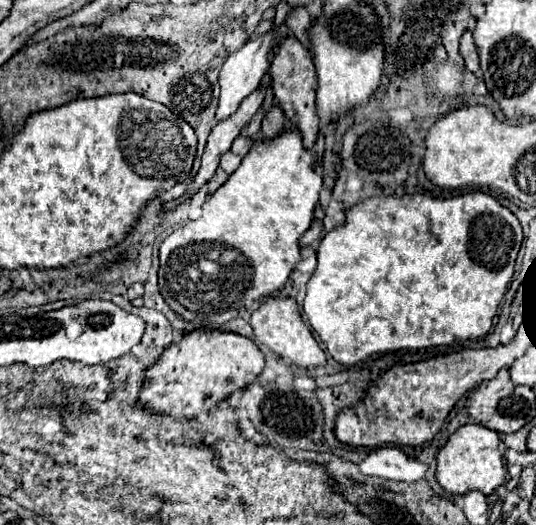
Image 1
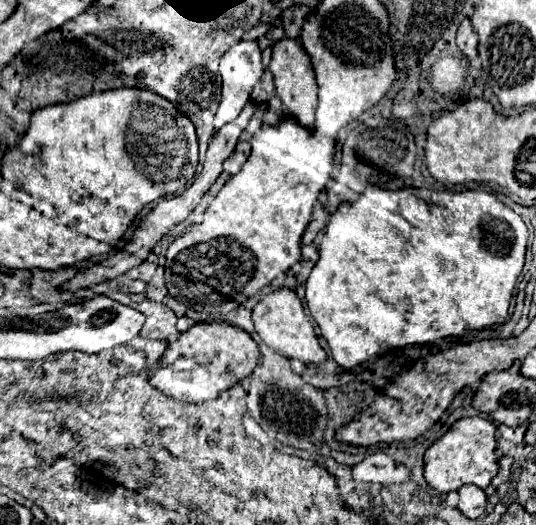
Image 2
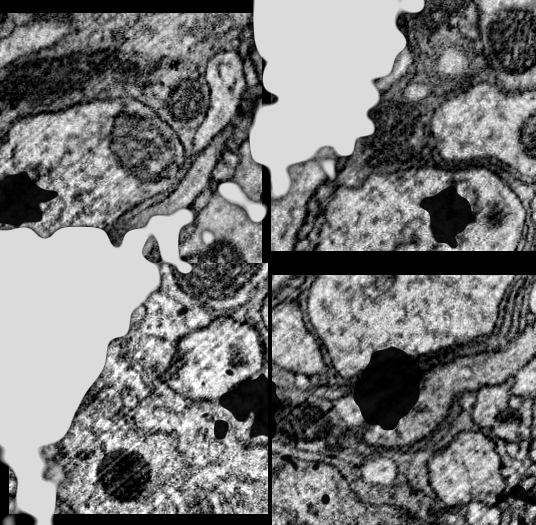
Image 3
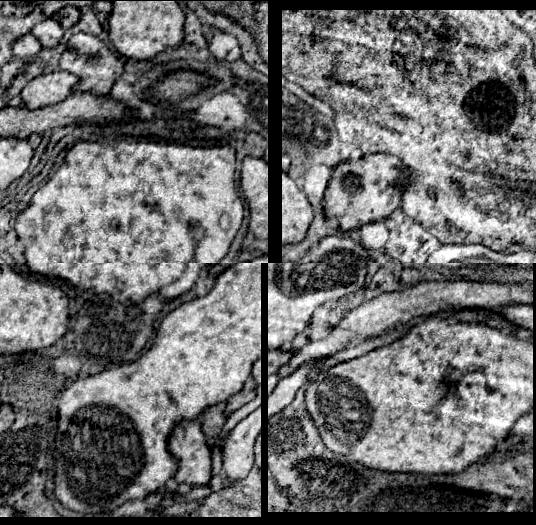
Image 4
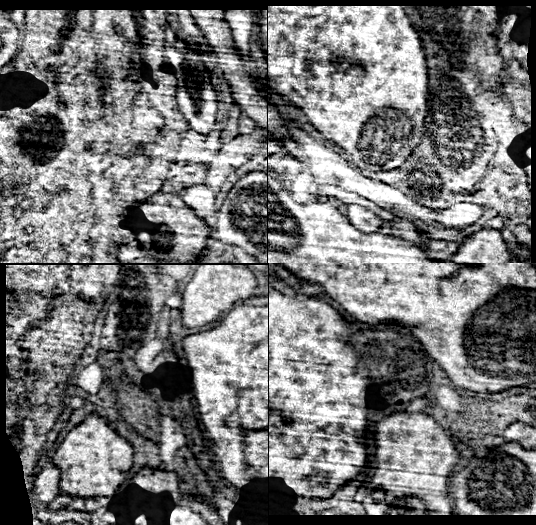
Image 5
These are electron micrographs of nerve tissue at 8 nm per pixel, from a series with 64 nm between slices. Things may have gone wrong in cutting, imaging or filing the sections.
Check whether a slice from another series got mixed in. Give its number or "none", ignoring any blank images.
none

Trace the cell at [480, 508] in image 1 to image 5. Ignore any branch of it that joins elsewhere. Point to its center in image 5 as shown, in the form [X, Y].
[45, 488]

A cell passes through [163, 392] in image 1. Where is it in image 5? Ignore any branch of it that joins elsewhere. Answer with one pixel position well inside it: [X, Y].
[167, 229]

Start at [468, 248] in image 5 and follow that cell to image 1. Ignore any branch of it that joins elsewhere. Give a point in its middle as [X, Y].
[293, 74]

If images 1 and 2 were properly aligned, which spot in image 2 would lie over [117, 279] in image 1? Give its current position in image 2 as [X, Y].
[121, 279]

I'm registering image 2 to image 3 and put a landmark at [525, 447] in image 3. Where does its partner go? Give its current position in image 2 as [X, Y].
[518, 429]

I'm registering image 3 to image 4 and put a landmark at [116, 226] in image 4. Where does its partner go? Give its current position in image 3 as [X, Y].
[427, 241]

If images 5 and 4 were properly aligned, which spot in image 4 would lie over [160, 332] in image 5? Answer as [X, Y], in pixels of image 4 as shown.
[245, 133]

